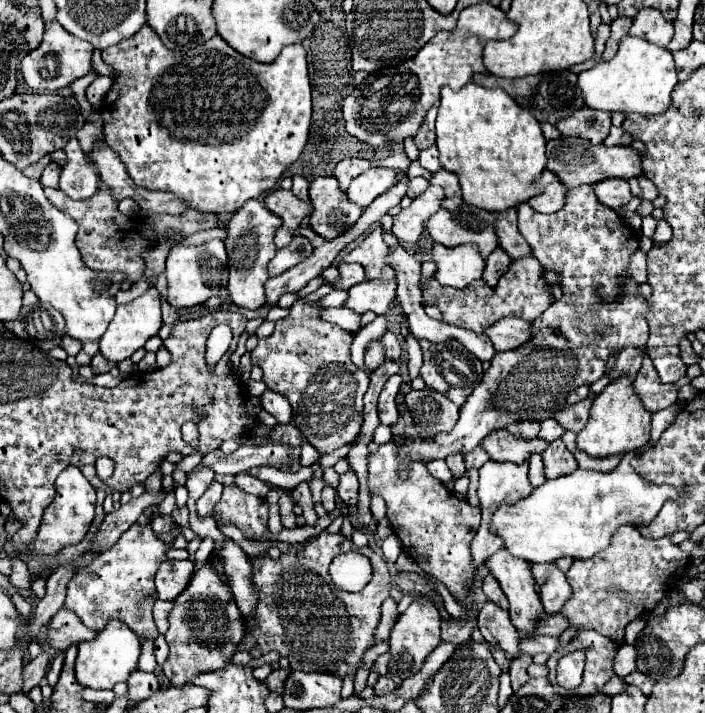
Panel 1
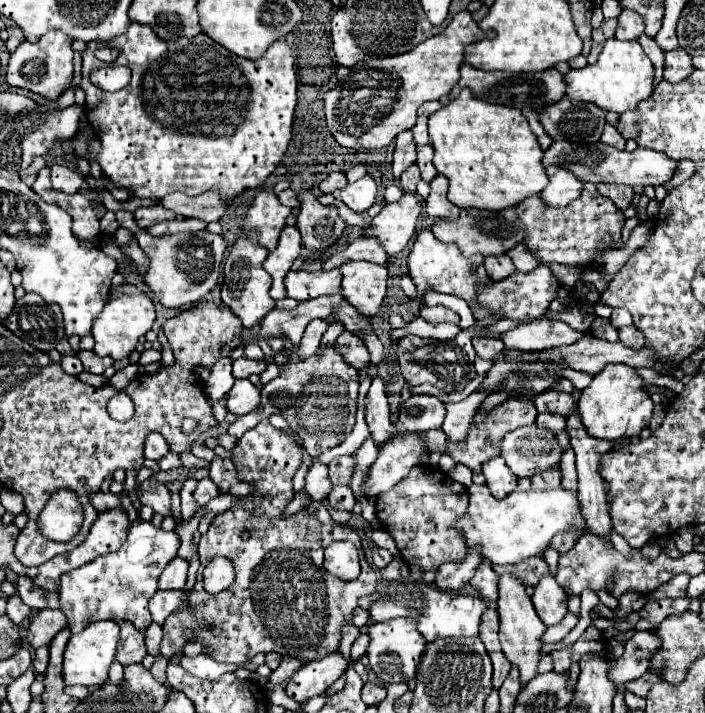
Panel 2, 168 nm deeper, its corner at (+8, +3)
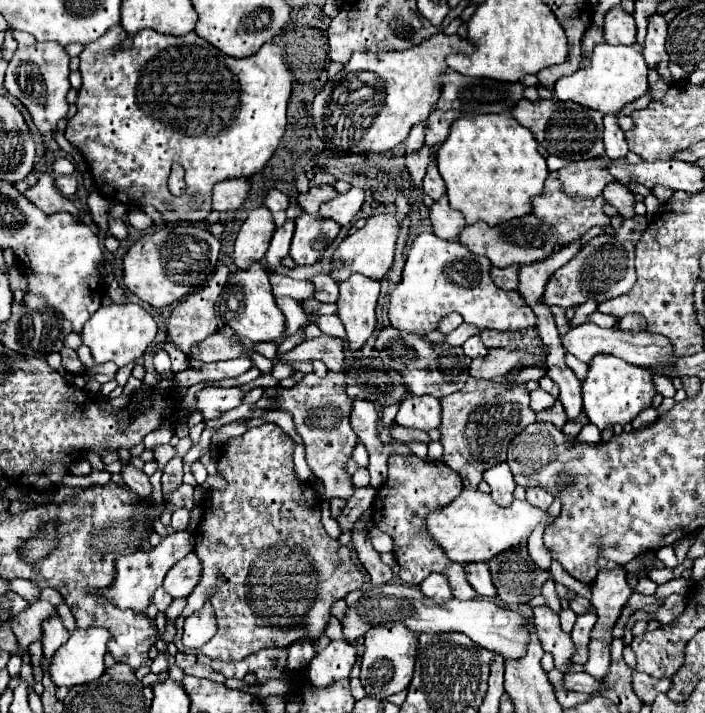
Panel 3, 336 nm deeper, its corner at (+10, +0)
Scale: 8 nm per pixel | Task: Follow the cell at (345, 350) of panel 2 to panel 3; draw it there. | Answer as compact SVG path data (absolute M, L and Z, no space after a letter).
M320 336L312 340L300 342L294 350L280 356L282 362L296 362L296 360L322 360L328 370L344 372L346 366L346 348L344 340L334 336Z

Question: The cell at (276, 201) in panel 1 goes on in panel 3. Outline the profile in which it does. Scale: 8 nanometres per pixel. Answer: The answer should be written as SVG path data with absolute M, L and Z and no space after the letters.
M266 206L254 208L244 220L236 244L234 244L234 262L238 268L248 268L252 260L262 260L276 224L272 220L272 212Z

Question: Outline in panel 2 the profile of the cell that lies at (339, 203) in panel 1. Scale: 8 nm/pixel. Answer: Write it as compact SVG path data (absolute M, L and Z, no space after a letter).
M300 191L298 201L300 213L296 229L302 235L302 247L306 251L324 251L332 247L346 229L336 207L320 205L312 191Z

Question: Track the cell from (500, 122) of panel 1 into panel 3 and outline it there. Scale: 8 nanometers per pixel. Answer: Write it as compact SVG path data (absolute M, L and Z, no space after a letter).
M474 114L456 118L450 126L448 138L440 144L436 152L436 162L440 176L446 182L450 208L462 212L466 224L500 224L528 214L532 208L530 198L544 190L544 180L550 174L544 156L538 152L538 142L532 132L506 114Z

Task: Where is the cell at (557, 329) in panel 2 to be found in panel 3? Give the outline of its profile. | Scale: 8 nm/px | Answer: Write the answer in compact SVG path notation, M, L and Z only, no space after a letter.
M580 324L576 328L570 328L564 336L560 336L560 340L562 340L564 350L574 354L582 362L590 362L596 354L612 354L612 356L626 360L628 364L650 368L656 374L662 374L662 366L668 360L676 358L668 340L664 340L664 336L652 336L650 332L636 332L636 334L632 332L630 334L630 332L612 330L612 328L600 328L596 324Z

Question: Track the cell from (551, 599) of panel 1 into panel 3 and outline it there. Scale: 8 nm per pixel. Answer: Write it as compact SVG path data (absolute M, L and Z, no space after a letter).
M544 604L534 608L534 624L544 650L554 656L556 668L560 668L560 672L568 672L570 666L568 656L572 656L572 640L570 634L562 632L560 616L550 606Z

